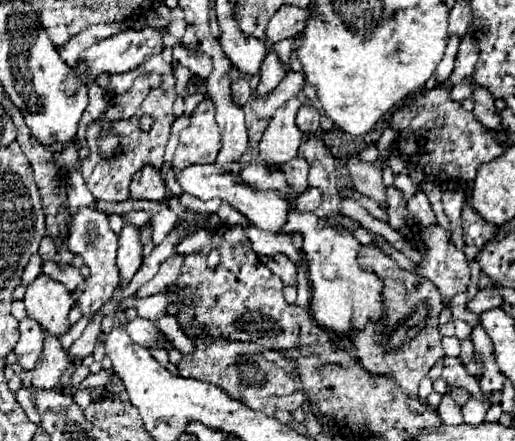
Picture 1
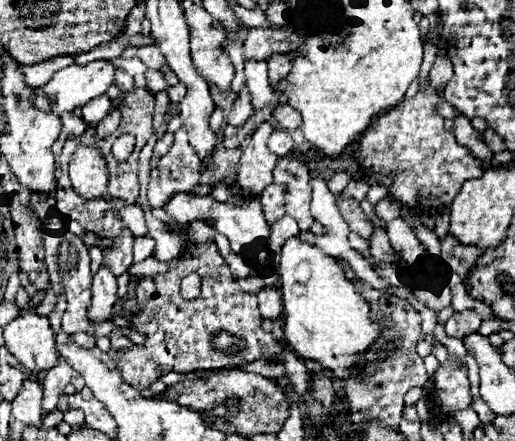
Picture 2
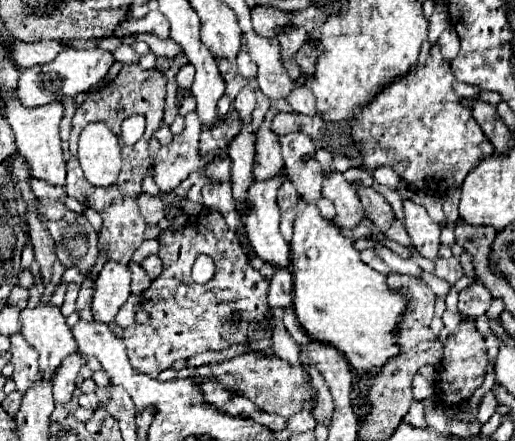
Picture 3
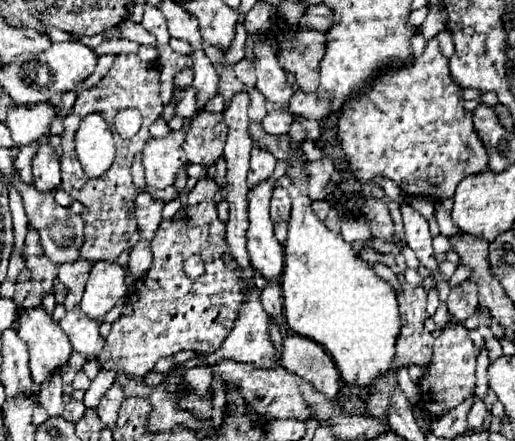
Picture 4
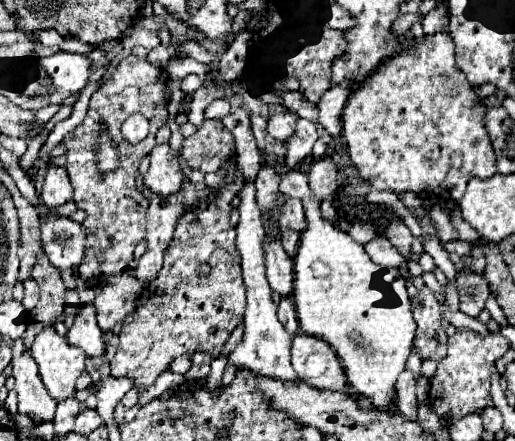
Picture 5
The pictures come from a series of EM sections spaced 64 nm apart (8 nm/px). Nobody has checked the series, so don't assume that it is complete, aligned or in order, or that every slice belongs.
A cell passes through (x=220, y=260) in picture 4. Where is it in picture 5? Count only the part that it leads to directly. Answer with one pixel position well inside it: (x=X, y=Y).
(x=182, y=313)

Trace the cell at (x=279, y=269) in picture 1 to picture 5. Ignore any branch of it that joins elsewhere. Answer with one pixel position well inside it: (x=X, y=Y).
(x=287, y=315)

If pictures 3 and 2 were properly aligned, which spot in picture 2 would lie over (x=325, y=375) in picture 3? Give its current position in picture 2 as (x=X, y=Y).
(x=312, y=398)

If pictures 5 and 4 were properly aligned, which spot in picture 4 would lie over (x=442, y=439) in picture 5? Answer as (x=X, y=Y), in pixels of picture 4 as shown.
(x=429, y=440)

